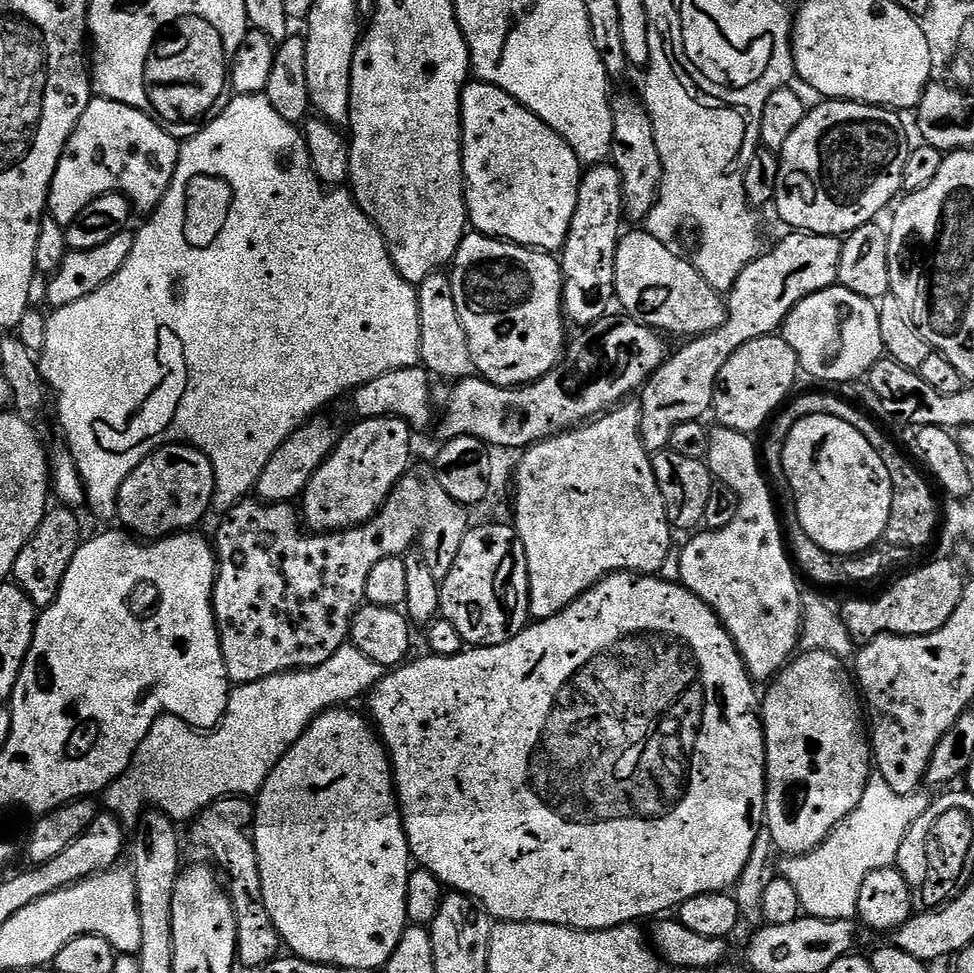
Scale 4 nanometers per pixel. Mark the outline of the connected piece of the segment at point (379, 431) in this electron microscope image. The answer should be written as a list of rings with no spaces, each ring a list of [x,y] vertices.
[[[383,416],[373,420],[360,420],[341,435],[336,448],[325,458],[324,464],[310,478],[302,495],[302,520],[313,533],[343,532],[346,528],[356,528],[375,516],[380,507],[388,501],[388,495],[396,489],[396,483],[409,471],[408,459],[412,456],[413,429],[405,420],[394,416]]]

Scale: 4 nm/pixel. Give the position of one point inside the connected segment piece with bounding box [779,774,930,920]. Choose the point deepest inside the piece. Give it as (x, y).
(829, 878)

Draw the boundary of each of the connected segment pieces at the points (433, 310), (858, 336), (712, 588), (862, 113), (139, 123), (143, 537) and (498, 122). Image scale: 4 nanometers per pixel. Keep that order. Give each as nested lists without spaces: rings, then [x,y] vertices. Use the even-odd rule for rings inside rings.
[[[443,271],[430,274],[416,288],[418,310],[420,311],[420,364],[427,368],[433,377],[447,382],[463,380],[473,375],[470,342],[466,336],[466,326],[458,316],[458,302],[454,302],[451,275]]]
[[[839,286],[823,288],[798,302],[794,310],[784,319],[782,335],[794,350],[801,373],[813,376],[816,380],[825,380],[828,384],[848,384],[851,380],[863,381],[868,371],[885,355],[882,342],[882,330],[878,327],[879,307],[873,301],[854,294]]]
[[[723,426],[713,427],[711,434],[706,463],[719,483],[730,486],[730,490],[738,494],[738,518],[725,528],[701,531],[701,536],[679,549],[679,583],[715,610],[720,623],[736,643],[753,681],[768,682],[797,651],[803,618],[802,588],[796,581],[798,572],[790,559],[786,536],[784,540],[780,533],[772,492],[760,473],[760,460],[752,441],[755,439],[747,432]]]
[[[825,99],[817,108],[809,107],[778,154],[780,169],[774,209],[781,222],[789,224],[787,227],[797,232],[837,238],[847,236],[858,226],[873,223],[876,215],[888,203],[891,205],[904,187],[904,167],[910,143],[904,137],[900,116],[899,111],[880,108],[877,104],[859,104],[853,100]]]
[[[94,98],[86,106],[76,129],[70,134],[58,162],[58,170],[54,170],[54,178],[48,191],[47,211],[57,223],[66,226],[74,222],[74,218],[78,218],[78,214],[82,214],[82,210],[86,210],[86,206],[94,202],[94,198],[117,192],[132,203],[137,213],[151,214],[166,198],[179,161],[180,144],[142,110],[134,110],[122,102]]]
[[[163,444],[154,450],[122,482],[116,515],[119,523],[141,541],[162,540],[197,527],[196,523],[213,507],[216,475],[210,458],[190,444]]]
[[[469,82],[464,85],[464,92],[460,95],[460,125],[462,126],[462,143],[464,146],[464,197],[468,203],[468,219],[471,227],[477,233],[494,236],[514,244],[521,244],[524,248],[535,248],[541,252],[556,254],[563,249],[570,222],[574,218],[574,210],[578,206],[578,190],[582,165],[574,150],[551,129],[546,122],[538,119],[530,110],[521,105],[510,94],[503,92],[498,86],[481,82]]]

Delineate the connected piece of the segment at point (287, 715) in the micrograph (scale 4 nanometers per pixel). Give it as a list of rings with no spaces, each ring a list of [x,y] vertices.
[[[345,642],[329,660],[322,662],[322,666],[302,668],[295,672],[279,672],[277,676],[233,687],[224,719],[215,730],[207,734],[192,728],[176,716],[159,716],[154,726],[150,726],[146,738],[142,738],[132,765],[103,793],[102,799],[108,803],[105,804],[107,811],[118,817],[125,826],[139,824],[140,817],[151,808],[165,812],[171,820],[183,822],[199,816],[218,800],[255,797],[266,782],[270,770],[274,770],[286,750],[290,750],[290,746],[294,746],[294,742],[302,738],[314,718],[318,718],[329,708],[351,705],[351,700],[371,693],[385,674],[385,668],[374,662],[374,658],[366,658],[362,650]]]

